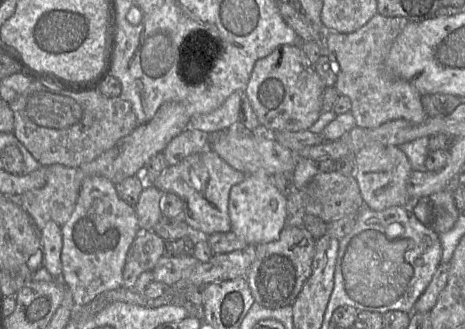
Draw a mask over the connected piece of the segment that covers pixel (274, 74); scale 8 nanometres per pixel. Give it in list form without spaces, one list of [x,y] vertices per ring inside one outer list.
[[[286,44],[255,62],[243,96],[249,100],[260,127],[269,131],[297,132],[308,130],[320,117],[325,88],[301,46]]]

